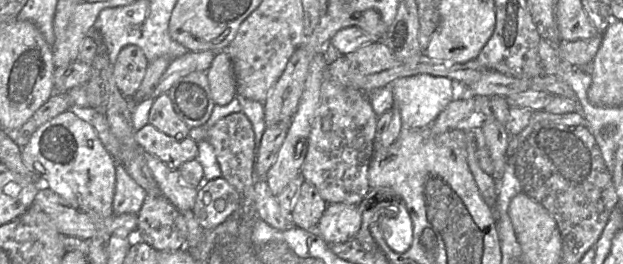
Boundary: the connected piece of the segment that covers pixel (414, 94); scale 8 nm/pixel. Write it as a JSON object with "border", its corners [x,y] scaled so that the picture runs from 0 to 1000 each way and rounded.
{"border":[[[689,280],[640,295],[628,318],[628,345],[647,485],[653,489],[689,481],[727,383],[727,307]]]}

